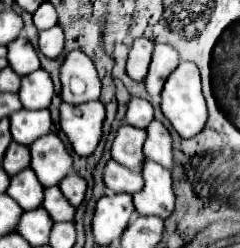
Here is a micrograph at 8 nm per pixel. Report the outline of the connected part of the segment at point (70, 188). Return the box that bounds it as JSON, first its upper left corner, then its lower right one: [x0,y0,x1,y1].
[59,173,87,207]

